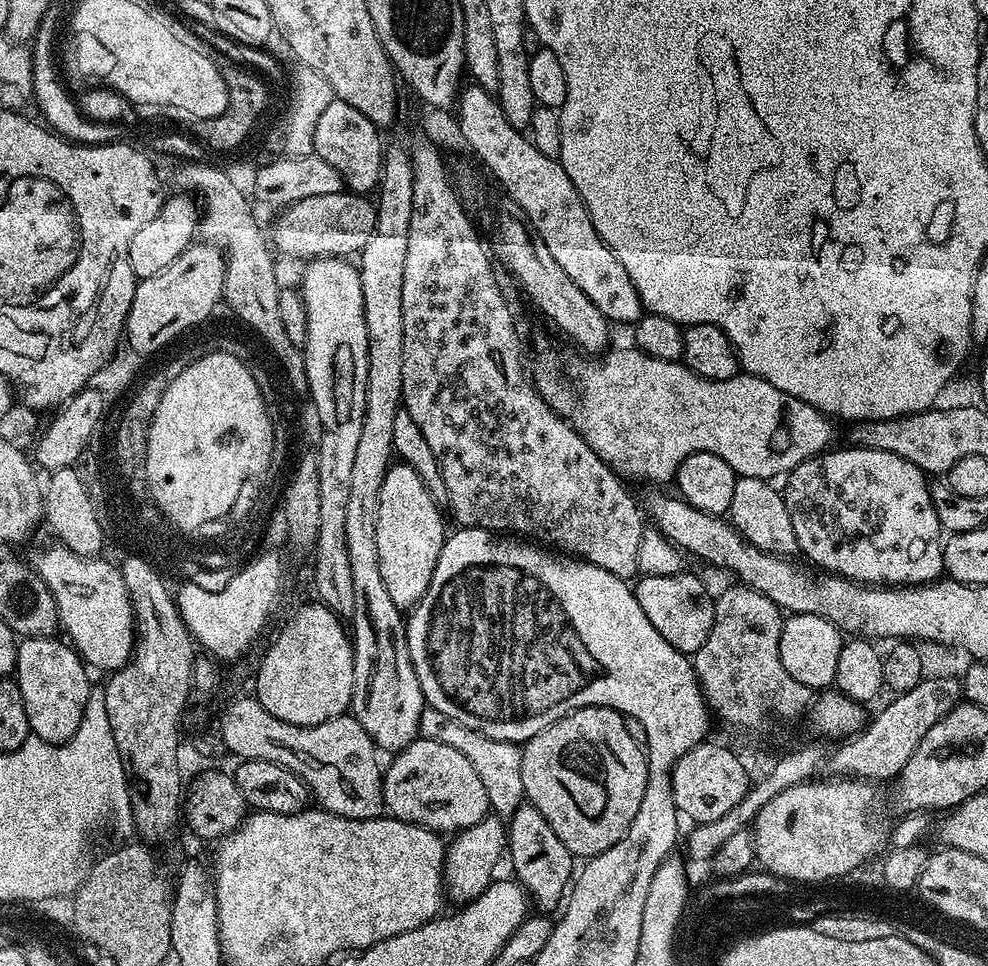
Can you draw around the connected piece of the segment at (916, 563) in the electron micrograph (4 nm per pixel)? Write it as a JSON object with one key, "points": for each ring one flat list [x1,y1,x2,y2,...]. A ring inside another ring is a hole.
{"points":[[843,446,837,452,825,450,819,456,811,456,802,461,794,471,787,473,788,485,783,485,782,495,786,502,786,510,790,518,790,526,794,526,797,536,797,546,805,561,813,560,817,569,828,574,843,576,846,580,854,580,857,584,869,586,915,586,917,584,931,584,941,579,944,572,944,550,942,547,942,529,938,522,938,514,934,514,932,489,926,473,914,462,906,462,906,458,898,458,898,454,890,454,886,450,870,450,855,446]]}

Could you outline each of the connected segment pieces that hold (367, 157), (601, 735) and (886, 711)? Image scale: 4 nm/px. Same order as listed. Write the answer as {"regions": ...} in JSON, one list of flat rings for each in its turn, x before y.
{"regions":[[[334,100,315,124,313,153,339,170,345,187,357,195,367,195,379,185,383,171,384,144,380,142,379,129,360,110,344,100]],[[593,706,591,708,579,708,576,712,566,714,560,720,555,720,546,730,534,734,534,738,523,741,522,744,522,786,527,803,537,808,538,813,546,818,554,834,558,836,559,841,566,846,567,850,572,852,576,858,591,858,610,850,614,842,618,842,630,830,630,822,634,822,634,814,638,814,638,806,642,806,642,794,646,794,648,785,648,758,645,749,634,738,630,738,626,731,626,722,624,716,615,712,613,708,602,708]],[[957,677,934,678,933,680,923,679,918,686,914,686,914,690,906,690,905,692,893,695,891,697,892,704,888,704,876,717,869,719,865,723,863,729,851,737,836,753,829,755,826,760,826,768,832,774,847,774,852,778,859,778,869,782,881,782,880,780,895,781,896,776,902,770,902,766,906,766,906,762,910,762,910,754,914,754,914,750,918,750,918,742,922,742,922,738,926,738,926,730,930,730,930,726,934,726,934,722,938,722,943,718,951,708,955,708,961,699,960,681]]]}

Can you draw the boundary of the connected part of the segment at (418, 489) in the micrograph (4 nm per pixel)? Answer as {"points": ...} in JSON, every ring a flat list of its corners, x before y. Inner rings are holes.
{"points":[[396,462,389,467,378,498,378,570,382,570,382,582,386,582,386,591,394,598,394,606,402,610,415,608,426,594,430,578,434,578,434,566,438,566,446,539,440,508,409,464]]}

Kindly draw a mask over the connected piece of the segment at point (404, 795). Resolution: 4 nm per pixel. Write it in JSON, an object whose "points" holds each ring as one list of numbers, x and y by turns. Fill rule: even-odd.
{"points":[[417,738,393,756,396,757,382,772,384,807,389,817,421,824,441,834,457,834,489,815,486,786,482,786,474,766,470,766,470,758,458,754,454,746]]}

